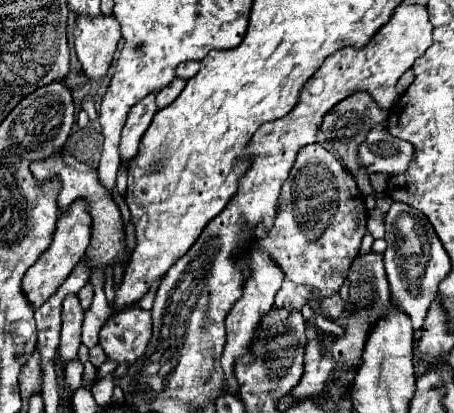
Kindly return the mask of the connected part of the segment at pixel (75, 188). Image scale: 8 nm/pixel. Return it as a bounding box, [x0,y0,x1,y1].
[31,154,125,268]

